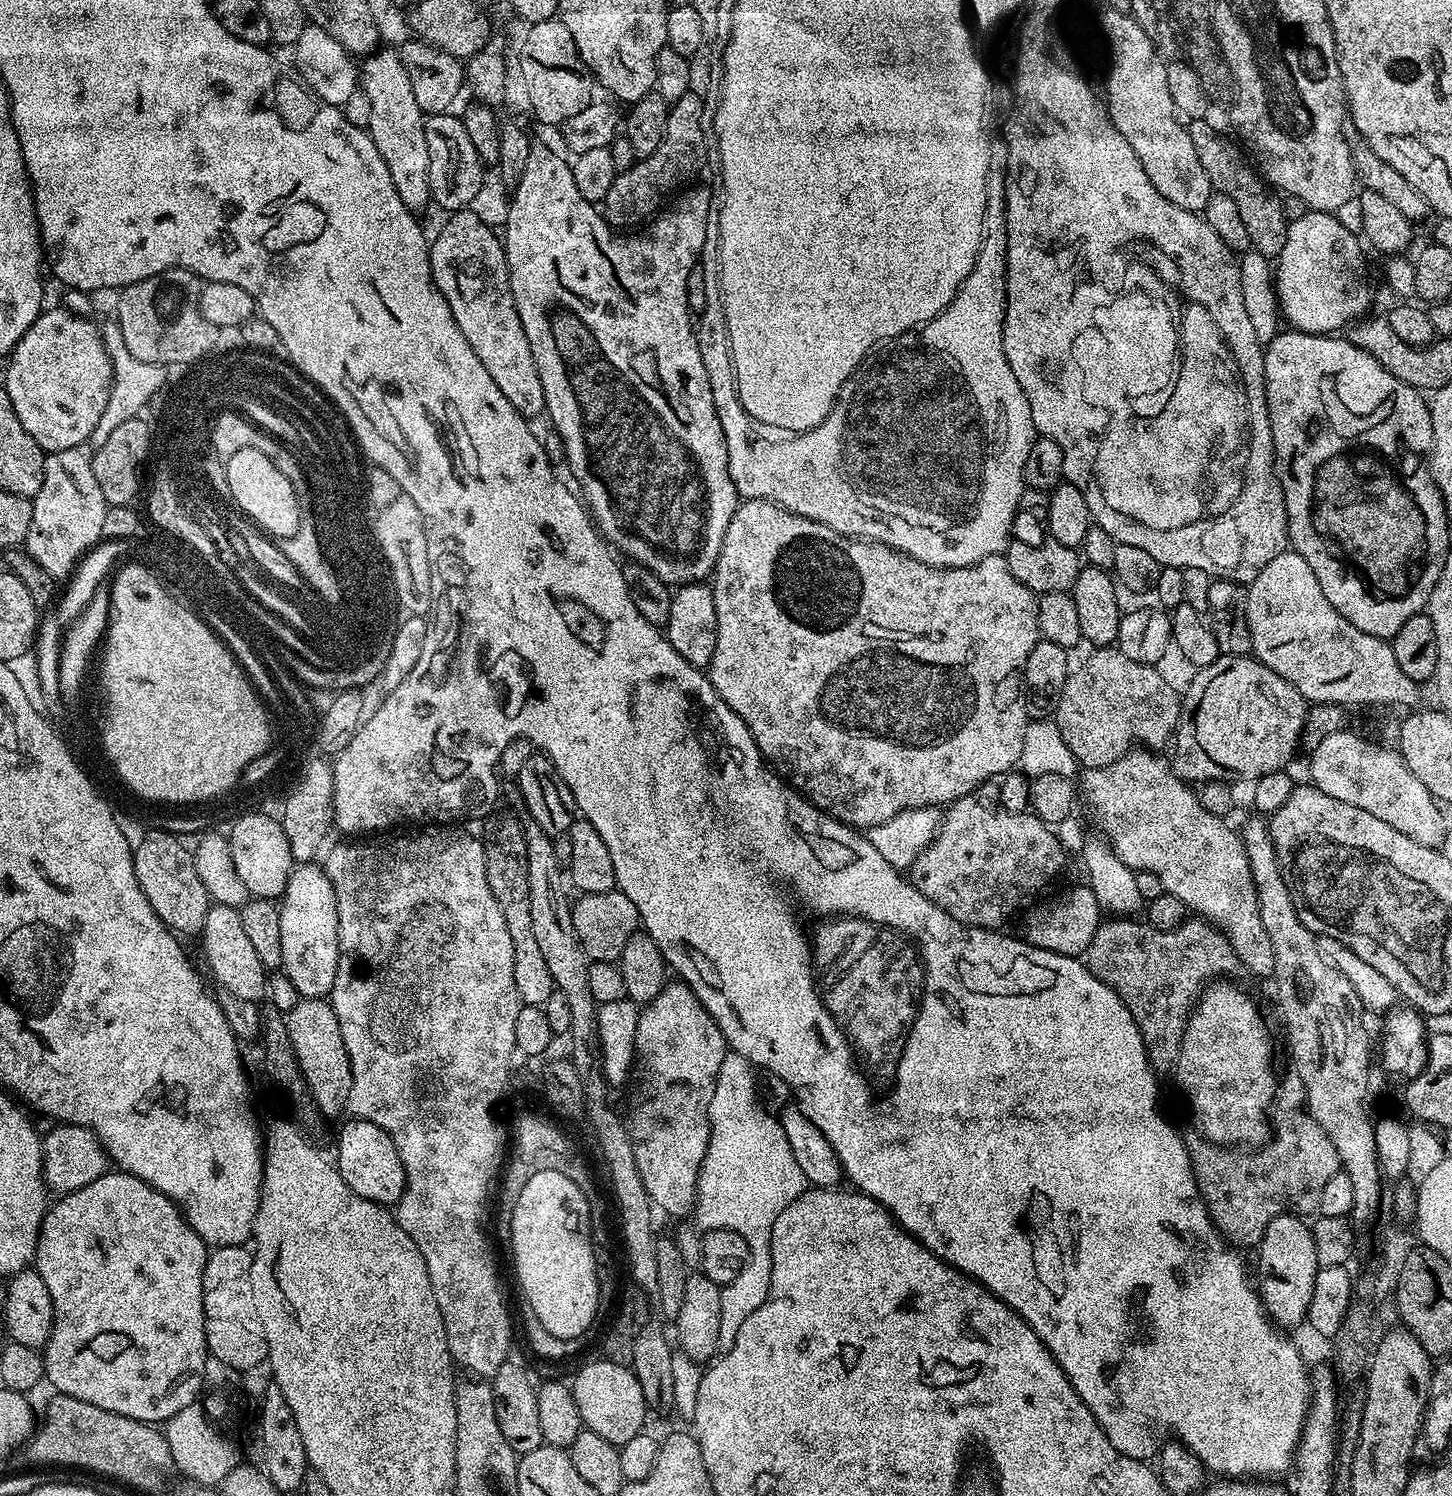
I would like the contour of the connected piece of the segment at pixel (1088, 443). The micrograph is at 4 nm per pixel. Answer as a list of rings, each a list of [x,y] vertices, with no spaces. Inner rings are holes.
[[[1105,103],[1105,104],[1103,104],[1103,105],[1102,105],[1102,107],[1100,107],[1100,108],[1096,108],[1096,116],[1028,116],[1028,120],[1024,120],[1024,124],[1016,124],[1016,132],[1008,132],[1008,134],[1007,134],[1007,136],[1016,136],[1016,140],[1012,140],[1012,188],[1004,188],[1004,208],[1012,208],[1012,212],[1004,212],[1004,238],[1005,238],[1005,241],[1006,241],[1006,279],[1005,279],[1005,281],[1004,281],[1004,291],[1005,291],[1005,292],[1006,292],[1006,314],[1005,314],[1005,315],[1004,315],[1004,349],[1005,349],[1005,350],[1006,350],[1006,362],[1010,362],[1010,370],[1014,370],[1014,378],[1018,378],[1018,386],[1022,386],[1022,394],[1026,394],[1026,402],[1030,402],[1030,418],[1031,418],[1031,419],[1032,419],[1032,421],[1033,421],[1033,422],[1034,422],[1034,426],[1035,426],[1035,427],[1036,427],[1036,430],[1037,430],[1037,433],[1039,433],[1039,435],[1040,435],[1040,436],[1041,436],[1041,437],[1044,437],[1044,438],[1047,438],[1047,439],[1049,439],[1049,440],[1053,440],[1053,441],[1054,441],[1054,442],[1058,442],[1058,446],[1059,446],[1059,447],[1060,447],[1060,449],[1061,449],[1061,450],[1062,450],[1062,454],[1063,454],[1063,455],[1064,455],[1064,480],[1065,480],[1065,481],[1067,481],[1067,483],[1070,483],[1070,484],[1073,484],[1073,485],[1074,485],[1074,486],[1078,486],[1078,490],[1082,490],[1082,491],[1083,491],[1083,492],[1084,492],[1084,497],[1085,497],[1085,498],[1086,498],[1086,506],[1090,506],[1090,514],[1091,514],[1091,515],[1092,515],[1092,519],[1093,519],[1093,521],[1094,521],[1094,524],[1095,524],[1095,527],[1097,527],[1097,528],[1101,528],[1101,529],[1102,529],[1102,530],[1106,530],[1106,534],[1110,534],[1110,538],[1114,538],[1114,539],[1115,539],[1115,540],[1116,540],[1116,542],[1117,542],[1117,544],[1125,544],[1125,545],[1126,545],[1126,546],[1139,546],[1139,547],[1140,547],[1140,549],[1142,549],[1142,550],[1146,550],[1146,554],[1150,554],[1150,555],[1152,555],[1152,557],[1153,557],[1153,558],[1155,558],[1155,559],[1156,559],[1156,560],[1157,560],[1157,561],[1158,561],[1158,562],[1159,562],[1159,563],[1160,563],[1160,564],[1161,564],[1161,565],[1162,565],[1162,566],[1163,566],[1163,567],[1166,567],[1166,568],[1183,568],[1183,569],[1185,569],[1185,570],[1191,570],[1191,568],[1193,568],[1193,570],[1194,570],[1194,571],[1196,571],[1196,572],[1205,572],[1205,574],[1206,574],[1206,575],[1208,575],[1208,578],[1215,578],[1215,579],[1217,579],[1217,580],[1232,580],[1232,581],[1234,581],[1234,583],[1235,583],[1235,584],[1242,584],[1242,585],[1245,585],[1245,586],[1247,586],[1247,585],[1249,585],[1249,584],[1251,584],[1251,582],[1252,582],[1252,580],[1253,580],[1253,579],[1254,579],[1254,578],[1258,578],[1258,574],[1262,574],[1262,570],[1263,570],[1263,569],[1264,569],[1264,568],[1265,568],[1265,566],[1266,566],[1266,565],[1267,565],[1267,564],[1269,564],[1269,563],[1270,563],[1270,562],[1274,562],[1274,558],[1278,558],[1278,554],[1282,554],[1282,553],[1283,553],[1283,552],[1284,552],[1284,551],[1285,551],[1285,550],[1286,550],[1286,549],[1287,549],[1287,548],[1288,548],[1288,547],[1289,547],[1289,544],[1290,544],[1290,541],[1289,541],[1289,539],[1288,539],[1288,515],[1287,515],[1287,514],[1286,514],[1286,506],[1285,506],[1285,505],[1284,505],[1284,491],[1283,491],[1283,490],[1282,490],[1282,486],[1281,486],[1281,485],[1280,485],[1280,478],[1279,478],[1279,476],[1277,476],[1277,474],[1276,474],[1276,465],[1275,465],[1275,463],[1274,463],[1274,457],[1273,457],[1273,455],[1272,455],[1272,431],[1271,431],[1271,430],[1270,430],[1270,418],[1269,418],[1269,417],[1268,417],[1268,403],[1267,403],[1267,402],[1266,402],[1266,390],[1265,390],[1265,389],[1264,389],[1264,348],[1263,348],[1263,347],[1262,347],[1262,346],[1261,346],[1261,344],[1260,344],[1260,343],[1259,343],[1259,342],[1258,342],[1258,338],[1257,338],[1257,337],[1256,337],[1256,336],[1255,336],[1255,335],[1254,335],[1254,329],[1253,329],[1253,326],[1252,326],[1252,324],[1251,324],[1251,323],[1250,323],[1250,314],[1246,314],[1246,302],[1244,302],[1244,301],[1243,301],[1243,300],[1242,300],[1242,278],[1241,278],[1241,277],[1240,277],[1240,265],[1239,265],[1239,263],[1238,263],[1238,256],[1237,256],[1237,253],[1236,253],[1236,252],[1234,252],[1234,251],[1233,251],[1233,250],[1231,250],[1231,249],[1230,249],[1230,248],[1229,248],[1229,247],[1228,247],[1228,244],[1227,244],[1227,243],[1226,243],[1226,241],[1225,241],[1225,240],[1223,240],[1223,239],[1222,239],[1222,238],[1220,238],[1220,237],[1219,237],[1219,234],[1218,234],[1218,231],[1217,231],[1217,230],[1214,230],[1214,226],[1212,226],[1212,225],[1210,225],[1210,224],[1208,224],[1208,222],[1207,222],[1207,221],[1206,221],[1206,220],[1205,220],[1205,217],[1204,217],[1204,216],[1203,216],[1203,215],[1201,215],[1201,213],[1198,213],[1198,212],[1191,212],[1191,211],[1190,211],[1190,210],[1182,210],[1182,206],[1174,206],[1174,202],[1170,202],[1170,198],[1162,198],[1162,194],[1158,194],[1158,190],[1157,190],[1157,189],[1156,189],[1156,187],[1155,187],[1155,186],[1153,186],[1153,184],[1152,184],[1152,182],[1151,182],[1151,180],[1150,180],[1150,178],[1149,178],[1149,177],[1148,177],[1148,174],[1147,174],[1147,172],[1146,172],[1146,170],[1145,170],[1145,169],[1144,169],[1144,166],[1143,166],[1143,164],[1142,164],[1142,162],[1141,162],[1141,161],[1140,161],[1140,158],[1139,158],[1139,156],[1138,156],[1138,154],[1137,154],[1137,153],[1136,153],[1136,151],[1135,151],[1135,150],[1134,150],[1134,146],[1132,146],[1132,145],[1131,145],[1131,144],[1130,144],[1130,142],[1128,142],[1128,141],[1127,141],[1127,139],[1126,139],[1126,138],[1125,138],[1125,137],[1124,137],[1124,135],[1122,135],[1122,133],[1121,133],[1121,132],[1120,132],[1120,131],[1118,131],[1118,130],[1117,130],[1117,128],[1116,128],[1116,123],[1115,123],[1115,122],[1114,122],[1114,121],[1113,121],[1113,120],[1112,120],[1112,115],[1110,115],[1110,113],[1109,113],[1109,112],[1108,112],[1108,105],[1107,105],[1107,103]]]

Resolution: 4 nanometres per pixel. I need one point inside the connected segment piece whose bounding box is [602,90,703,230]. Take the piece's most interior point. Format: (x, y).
(635, 191)

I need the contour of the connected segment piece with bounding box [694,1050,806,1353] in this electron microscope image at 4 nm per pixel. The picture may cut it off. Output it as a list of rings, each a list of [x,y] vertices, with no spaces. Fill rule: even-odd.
[[[725,1051],[722,1066],[716,1075],[714,1098],[710,1102],[708,1116],[712,1120],[712,1134],[698,1178],[694,1215],[704,1220],[704,1224],[748,1224],[748,1244],[752,1244],[752,1264],[748,1264],[748,1272],[722,1288],[724,1309],[718,1326],[718,1349],[725,1353],[734,1346],[734,1338],[738,1338],[742,1322],[746,1322],[750,1314],[754,1314],[754,1310],[768,1300],[772,1277],[772,1227],[778,1214],[782,1214],[782,1210],[786,1210],[786,1206],[790,1206],[790,1202],[794,1202],[806,1190],[806,1181],[790,1151],[790,1142],[786,1142],[779,1119],[767,1112],[756,1094],[753,1065],[737,1052]]]

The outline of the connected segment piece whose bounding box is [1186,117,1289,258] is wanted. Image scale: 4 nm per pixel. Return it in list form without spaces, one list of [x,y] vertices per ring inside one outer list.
[[[1207,117],[1195,118],[1189,121],[1186,127],[1198,153],[1199,161],[1202,162],[1202,166],[1212,182],[1213,189],[1223,192],[1236,202],[1236,206],[1242,214],[1242,220],[1248,228],[1253,251],[1269,258],[1279,257],[1282,247],[1286,244],[1289,225],[1285,218],[1281,195],[1264,180],[1261,173],[1253,166],[1245,149],[1231,137],[1214,130]]]

